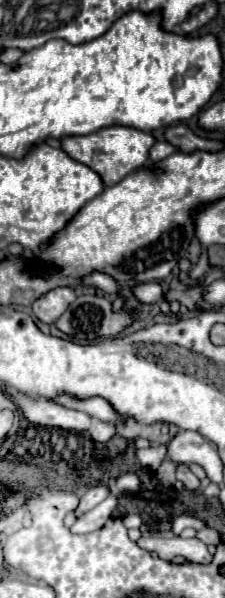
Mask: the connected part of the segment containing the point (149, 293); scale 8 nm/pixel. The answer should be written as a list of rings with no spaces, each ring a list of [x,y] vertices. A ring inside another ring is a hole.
[[[142,283],[132,289],[132,295],[136,295],[144,303],[160,303],[162,301],[162,289],[158,283]]]

